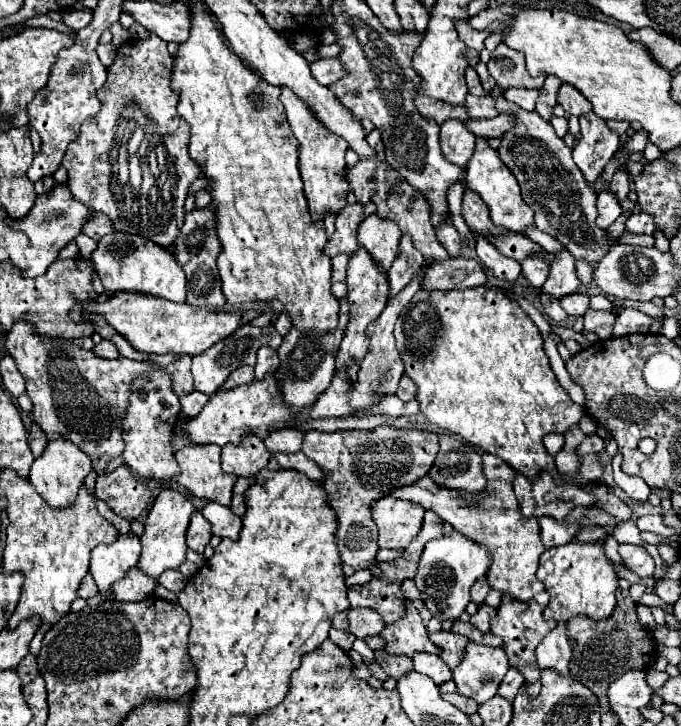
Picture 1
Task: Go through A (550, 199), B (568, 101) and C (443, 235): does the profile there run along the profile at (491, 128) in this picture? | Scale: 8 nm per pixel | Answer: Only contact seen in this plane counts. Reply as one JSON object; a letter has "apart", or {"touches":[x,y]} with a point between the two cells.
{"A":{"touches":[513,122]},"B":"apart","C":"apart"}

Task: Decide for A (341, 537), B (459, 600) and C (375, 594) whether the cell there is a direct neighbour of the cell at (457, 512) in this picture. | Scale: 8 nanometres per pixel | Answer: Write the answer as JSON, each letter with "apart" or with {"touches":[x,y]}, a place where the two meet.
{"A":{"touches":[404,484]},"B":{"touches":[480,545]},"C":{"touches":[435,513]}}

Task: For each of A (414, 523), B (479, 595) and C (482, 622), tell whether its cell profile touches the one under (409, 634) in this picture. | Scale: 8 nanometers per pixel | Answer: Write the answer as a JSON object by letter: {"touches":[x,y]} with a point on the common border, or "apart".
{"A":"apart","B":"apart","C":"apart"}

